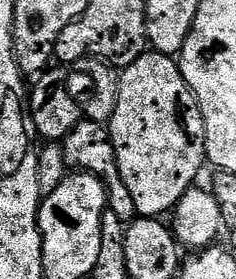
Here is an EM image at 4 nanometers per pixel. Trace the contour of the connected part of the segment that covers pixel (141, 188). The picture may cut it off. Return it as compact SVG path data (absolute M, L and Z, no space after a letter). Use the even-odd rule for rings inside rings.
M145 52L134 64L123 67L120 75L118 108L110 123L114 152L118 160L118 172L134 200L134 208L141 218L159 218L171 215L182 196L193 189L200 169L206 166L204 152L204 121L196 97L180 71L175 57L155 52Z

